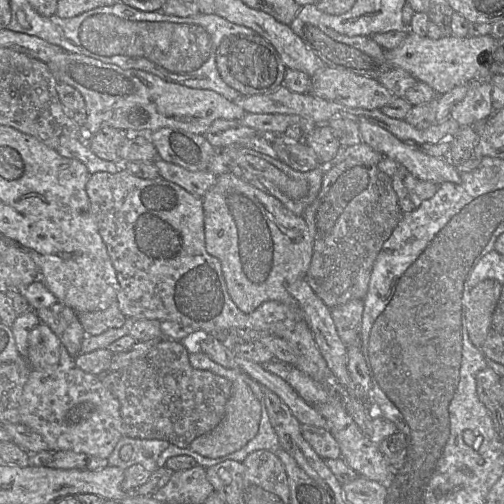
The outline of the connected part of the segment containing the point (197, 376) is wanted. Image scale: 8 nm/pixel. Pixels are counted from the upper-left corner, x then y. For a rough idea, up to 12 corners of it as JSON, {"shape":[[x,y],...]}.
{"shape":[[191,335],[101,376],[123,435],[189,448],[232,382],[191,366]]}

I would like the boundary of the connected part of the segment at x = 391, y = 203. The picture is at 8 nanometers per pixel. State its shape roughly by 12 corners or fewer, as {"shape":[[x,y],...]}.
{"shape":[[327,166],[301,215],[327,307],[365,298],[402,215],[392,178]]}

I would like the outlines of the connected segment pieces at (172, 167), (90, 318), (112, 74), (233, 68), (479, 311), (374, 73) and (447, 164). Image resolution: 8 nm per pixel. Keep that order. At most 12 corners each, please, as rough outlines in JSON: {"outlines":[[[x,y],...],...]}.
{"outlines":[[[161,158],[162,178],[203,198],[216,182],[209,171],[189,171]],[[117,300],[104,310],[77,315],[84,332],[100,335],[127,317]],[[63,52],[84,126],[203,135],[246,113],[212,90]],[[258,34],[222,39],[216,65],[241,95],[283,85],[287,67]],[[494,279],[469,292],[466,327],[482,347],[502,286]],[[304,5],[289,26],[326,66],[378,79],[391,68],[370,36],[347,36]],[[360,122],[362,142],[438,185],[461,183],[448,157],[427,155],[376,124]]]}

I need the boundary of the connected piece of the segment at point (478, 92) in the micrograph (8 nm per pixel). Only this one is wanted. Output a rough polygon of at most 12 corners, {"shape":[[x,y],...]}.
{"shape":[[489,80],[469,84],[449,118],[464,127],[493,113]]}

